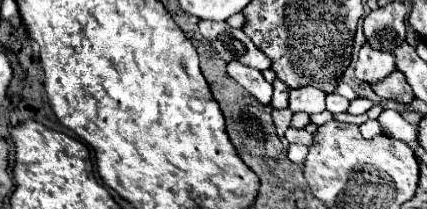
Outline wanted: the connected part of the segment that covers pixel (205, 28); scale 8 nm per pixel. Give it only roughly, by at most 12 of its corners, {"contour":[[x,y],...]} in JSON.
{"contour":[[199,21],[221,59],[265,71],[271,59],[227,23]]}

